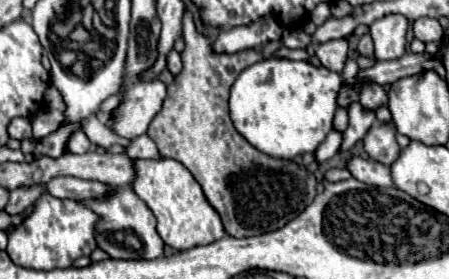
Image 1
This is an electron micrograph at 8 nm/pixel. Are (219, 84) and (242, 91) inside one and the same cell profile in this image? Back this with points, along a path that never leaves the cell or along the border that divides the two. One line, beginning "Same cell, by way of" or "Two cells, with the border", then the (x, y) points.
Two cells, with the border (263, 59), (245, 68), (239, 74), (231, 88), (228, 101), (230, 117), (235, 130), (249, 144), (253, 145)

